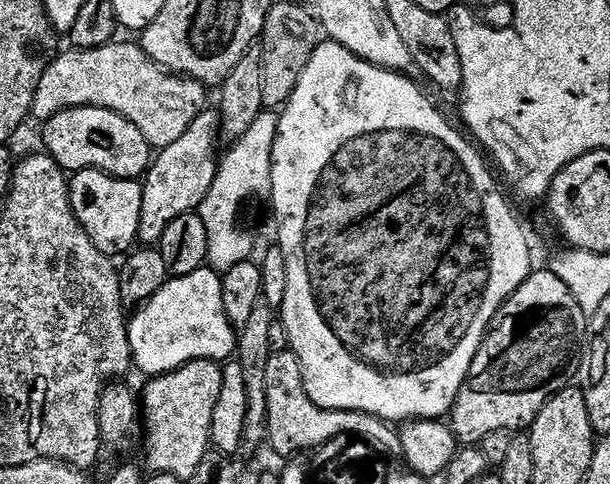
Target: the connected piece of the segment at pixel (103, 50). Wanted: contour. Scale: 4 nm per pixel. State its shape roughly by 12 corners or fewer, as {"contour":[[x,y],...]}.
{"contour":[[121,39],[59,52],[33,120],[110,109],[162,150],[207,86]]}

